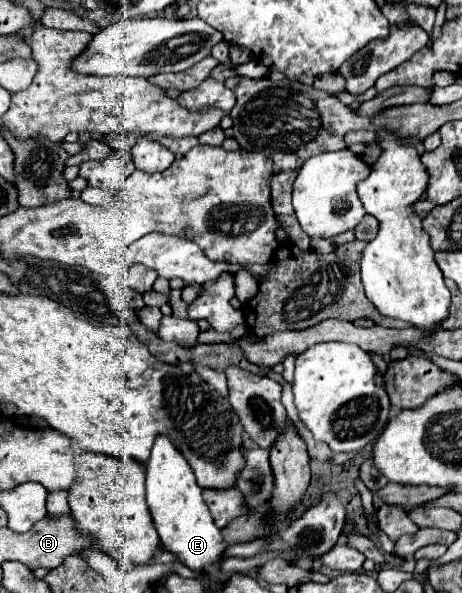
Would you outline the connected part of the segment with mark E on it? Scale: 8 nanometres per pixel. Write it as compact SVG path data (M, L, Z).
M157 435L151 455L147 459L147 505L157 527L161 545L175 553L183 565L193 571L209 571L217 573L217 561L221 559L227 543L221 537L219 527L215 527L211 513L203 501L201 487L195 483L195 475L187 459L177 451L177 447L169 441L167 435Z

